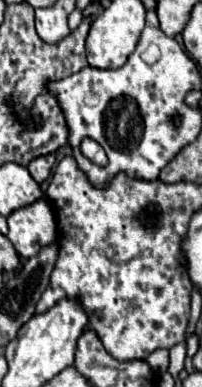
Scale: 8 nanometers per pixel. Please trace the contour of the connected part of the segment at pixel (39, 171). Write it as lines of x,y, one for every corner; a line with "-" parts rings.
54,154
34,158
34,160
28,164
28,172
30,172
30,176
32,176
38,184
42,184
42,182
50,176
50,172
52,172
52,168
54,168
54,162
56,162

